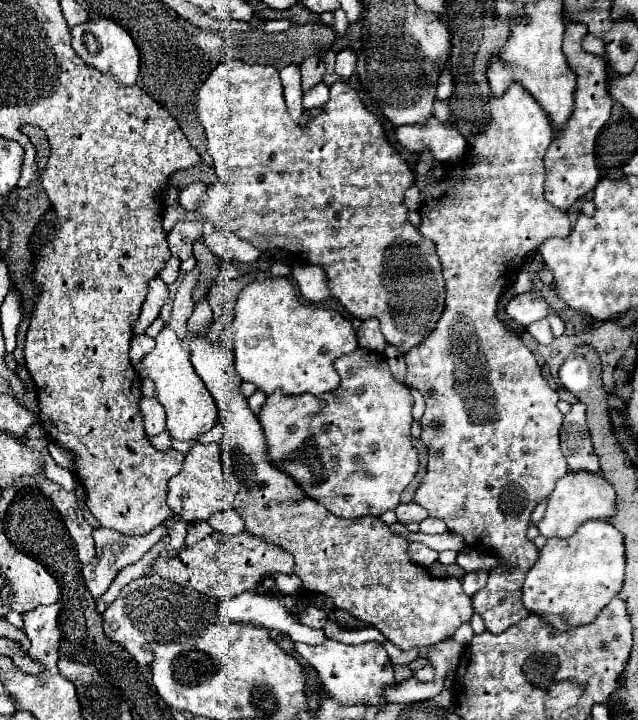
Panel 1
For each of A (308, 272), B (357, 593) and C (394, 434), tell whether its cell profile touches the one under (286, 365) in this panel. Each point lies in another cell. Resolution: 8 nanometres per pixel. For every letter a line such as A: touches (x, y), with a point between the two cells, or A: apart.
A: touches (301, 293)
B: touches (226, 354)
C: touches (323, 393)

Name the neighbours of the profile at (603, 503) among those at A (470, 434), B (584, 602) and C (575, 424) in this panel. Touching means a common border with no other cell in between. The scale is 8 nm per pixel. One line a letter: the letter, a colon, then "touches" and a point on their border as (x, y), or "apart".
A: touches (557, 481)
B: touches (576, 528)
C: touches (584, 471)

